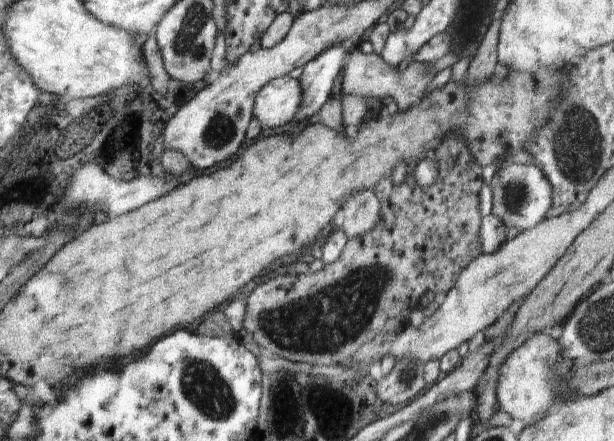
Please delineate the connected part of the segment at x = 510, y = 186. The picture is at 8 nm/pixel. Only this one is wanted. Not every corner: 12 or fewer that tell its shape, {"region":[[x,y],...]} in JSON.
{"region":[[534,164],[494,174],[493,214],[526,232],[548,217],[552,184]]}

